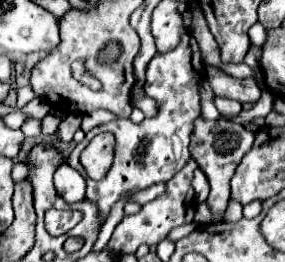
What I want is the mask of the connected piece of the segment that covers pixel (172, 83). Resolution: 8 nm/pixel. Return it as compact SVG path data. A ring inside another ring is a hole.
M187 34L181 38L179 46L173 50L173 52L167 52L167 54L157 54L149 64L147 64L147 82L145 82L145 94L155 98L157 100L157 106L159 106L159 114L155 118L149 118L149 120L143 120L141 124L133 124L131 120L111 120L107 124L101 124L101 126L95 126L91 132L85 134L83 142L77 144L67 160L67 164L75 170L79 170L81 174L85 174L83 166L79 164L79 154L87 144L91 141L93 136L99 134L99 132L111 132L115 136L121 136L121 140L117 140L117 146L115 146L115 162L111 166L111 170L107 172L107 176L99 182L91 180L89 176L85 176L87 180L87 194L85 194L85 200L93 202L97 206L97 216L101 222L105 222L109 218L109 212L113 208L115 202L123 200L123 198L129 198L133 196L135 192L139 190L145 190L147 186L155 184L155 182L167 182L171 180L189 160L191 160L191 154L189 154L189 138L191 138L191 132L193 132L193 122L199 118L201 114L201 96L199 96L199 84L201 84L201 78L205 78L205 66L203 66L203 60L201 60L201 52L199 52L199 46L195 44L193 36Z

